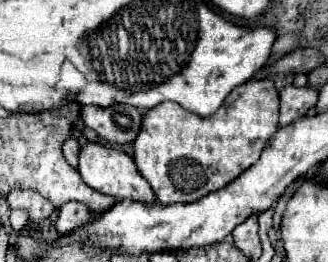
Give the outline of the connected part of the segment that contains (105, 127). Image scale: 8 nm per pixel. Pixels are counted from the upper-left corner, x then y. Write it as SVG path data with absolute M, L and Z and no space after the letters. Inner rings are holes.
M115 104L109 108L101 106L85 106L81 110L81 118L85 128L91 128L99 138L109 144L131 144L141 128L143 114L135 106Z

